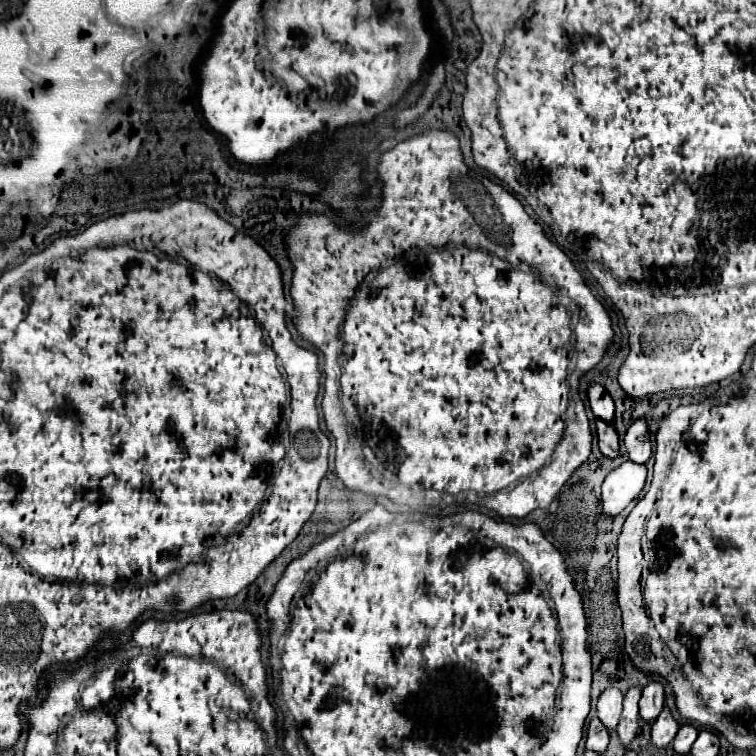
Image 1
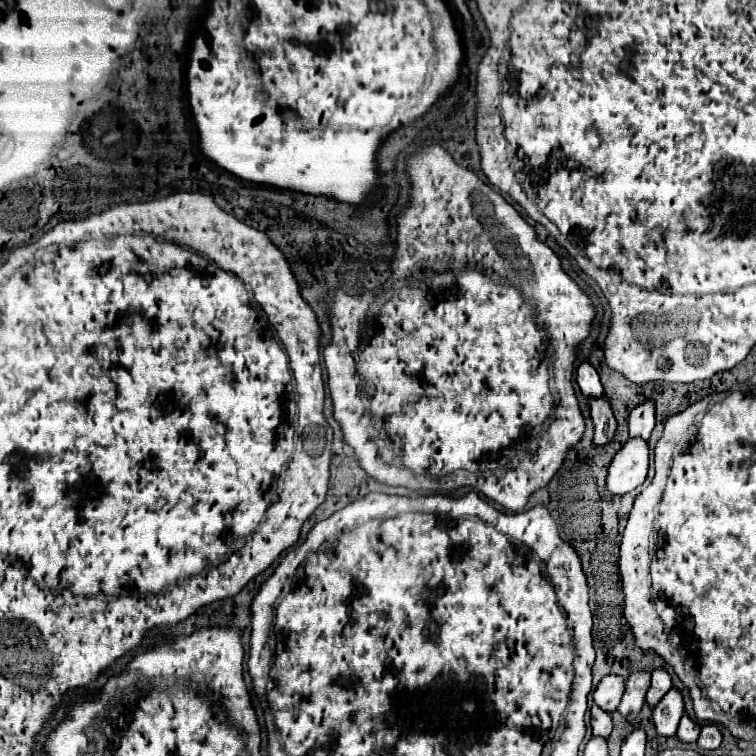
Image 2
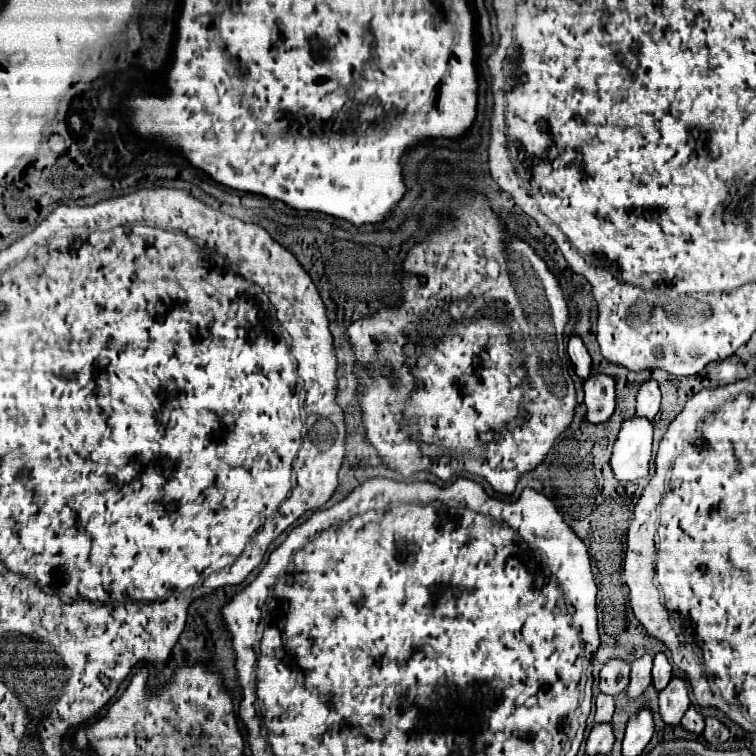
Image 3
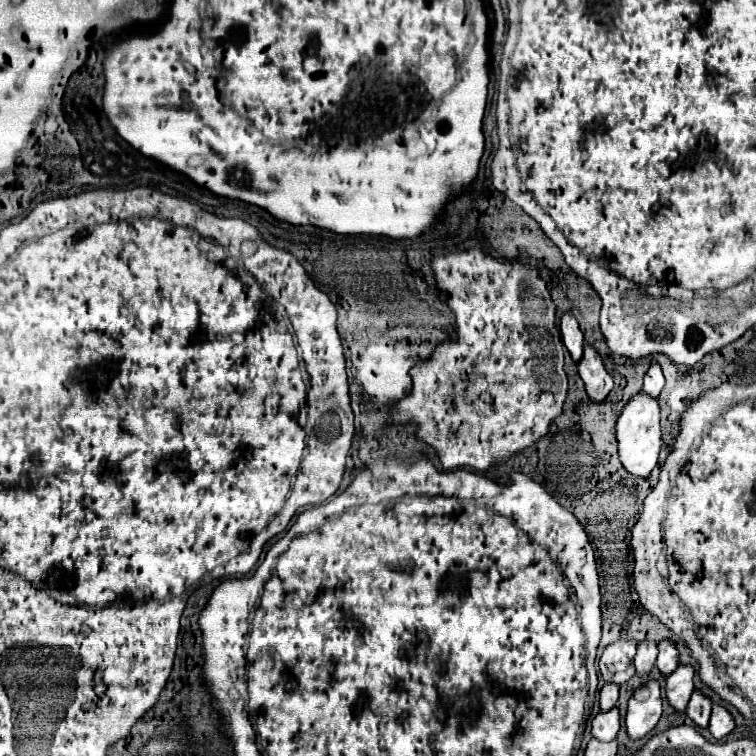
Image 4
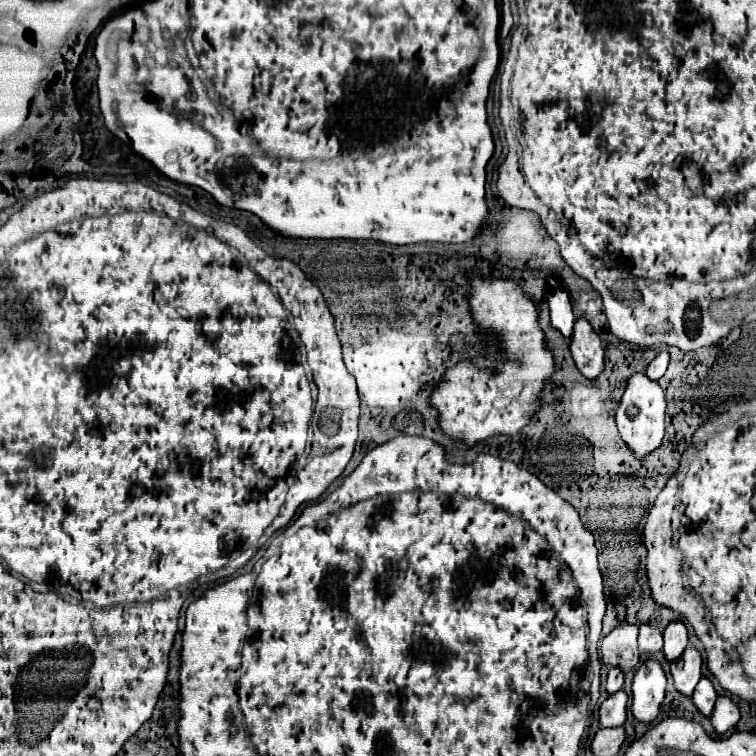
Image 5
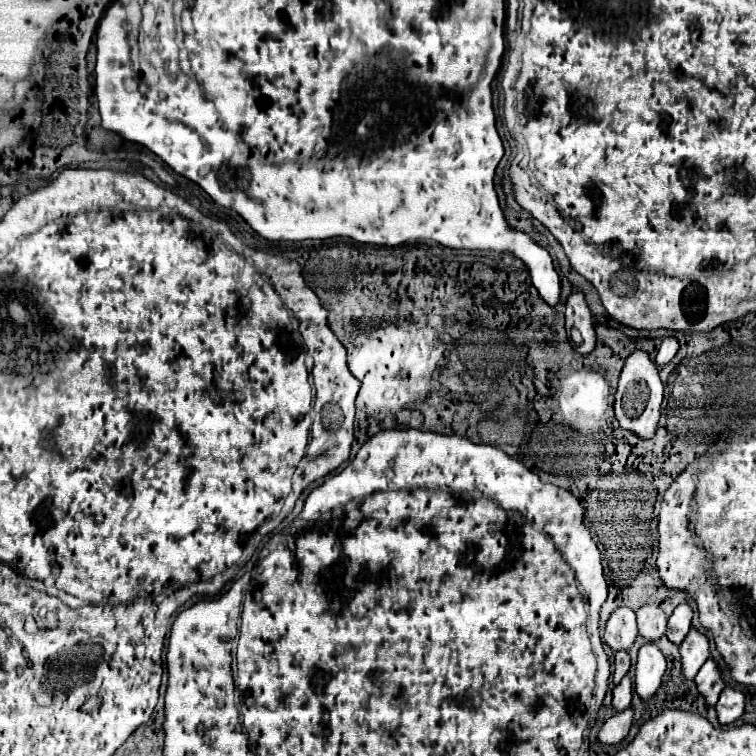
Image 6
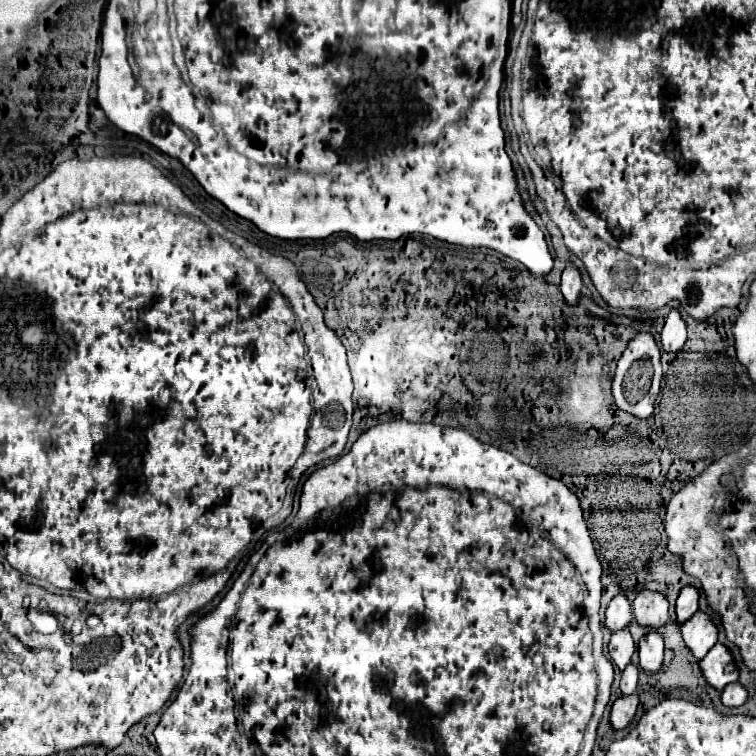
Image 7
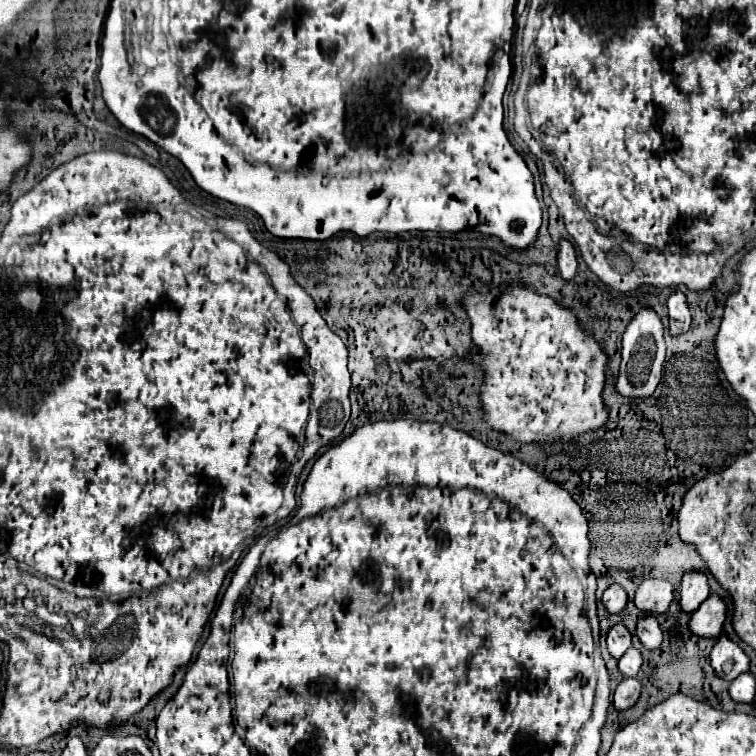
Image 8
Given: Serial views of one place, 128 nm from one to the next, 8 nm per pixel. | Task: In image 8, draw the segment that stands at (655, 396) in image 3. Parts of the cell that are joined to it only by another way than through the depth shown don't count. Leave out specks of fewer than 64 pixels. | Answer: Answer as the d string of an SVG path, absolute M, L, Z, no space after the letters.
M674 292L668 302L668 316L670 316L670 336L680 336L690 328L690 310L686 304L686 296L682 292Z

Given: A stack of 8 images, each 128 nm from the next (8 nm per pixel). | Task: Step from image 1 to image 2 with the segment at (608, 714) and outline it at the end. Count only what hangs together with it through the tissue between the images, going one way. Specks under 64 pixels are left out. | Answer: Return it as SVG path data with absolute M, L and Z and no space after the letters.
M606 676L594 690L594 702L604 712L612 714L618 708L622 694L624 694L624 680L620 680L620 676Z

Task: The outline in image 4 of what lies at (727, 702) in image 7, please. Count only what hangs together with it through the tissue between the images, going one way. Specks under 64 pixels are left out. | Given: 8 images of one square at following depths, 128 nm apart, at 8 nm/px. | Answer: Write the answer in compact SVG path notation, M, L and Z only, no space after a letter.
M712 706L712 716L710 716L710 734L716 738L716 740L722 740L726 738L734 728L734 720L730 716L730 712L724 708L724 706Z

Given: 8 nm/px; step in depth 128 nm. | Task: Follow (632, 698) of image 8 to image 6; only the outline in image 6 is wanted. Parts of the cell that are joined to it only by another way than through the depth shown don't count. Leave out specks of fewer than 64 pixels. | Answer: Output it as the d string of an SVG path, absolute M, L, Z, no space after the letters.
M626 708L624 712L616 712L612 718L608 718L598 732L598 742L606 746L620 744L628 736L628 730L632 726L632 716L634 716L632 708Z

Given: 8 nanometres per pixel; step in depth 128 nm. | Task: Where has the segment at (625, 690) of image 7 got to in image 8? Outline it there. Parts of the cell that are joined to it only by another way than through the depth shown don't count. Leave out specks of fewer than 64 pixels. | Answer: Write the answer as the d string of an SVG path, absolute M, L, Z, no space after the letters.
M630 648L630 650L618 660L618 668L620 668L620 672L622 672L624 678L636 678L640 666L642 666L642 656L640 656L640 652L638 652L636 648Z

